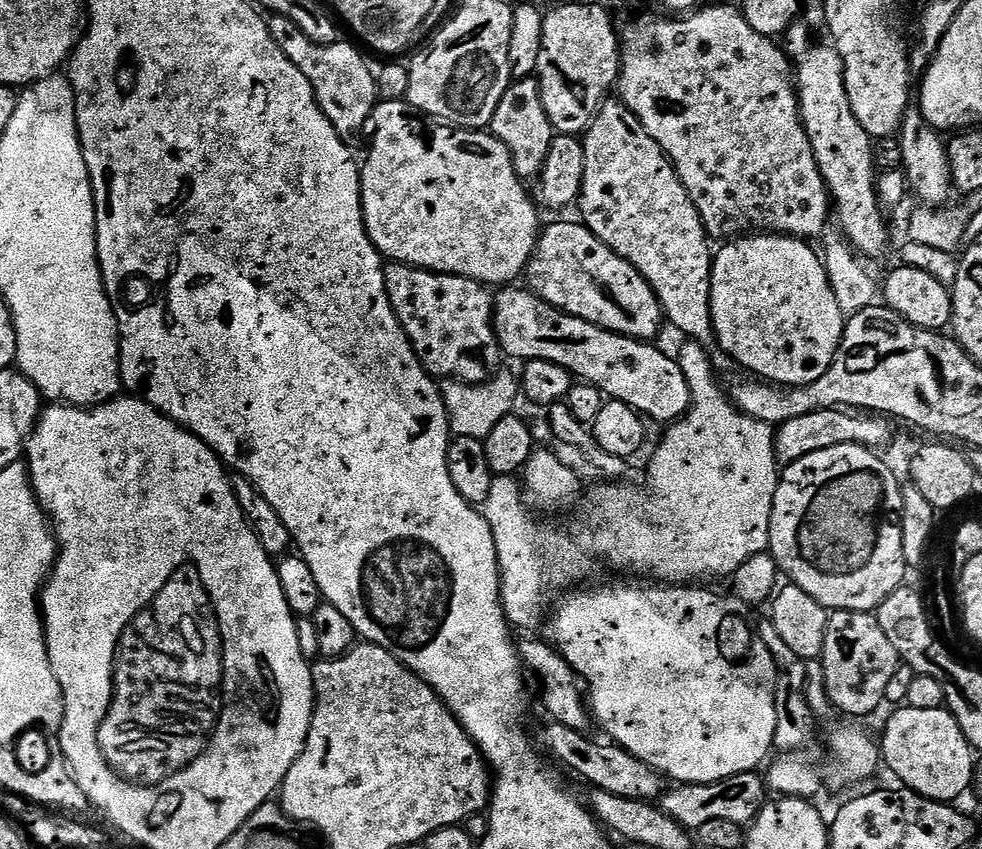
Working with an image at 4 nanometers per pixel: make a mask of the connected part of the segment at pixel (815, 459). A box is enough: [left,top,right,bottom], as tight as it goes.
[768,444,910,613]

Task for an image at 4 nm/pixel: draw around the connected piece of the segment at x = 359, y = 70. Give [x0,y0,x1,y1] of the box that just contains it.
[268,16,378,141]

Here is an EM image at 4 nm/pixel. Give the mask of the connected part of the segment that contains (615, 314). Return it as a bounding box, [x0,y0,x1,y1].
[526,222,666,342]

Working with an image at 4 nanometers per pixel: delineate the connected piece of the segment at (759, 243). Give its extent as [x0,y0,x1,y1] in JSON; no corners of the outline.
[712,234,846,386]

